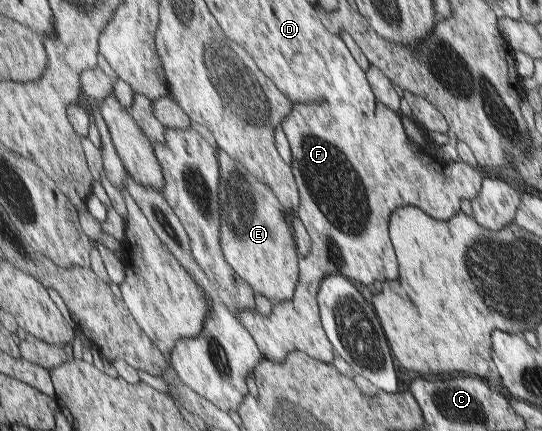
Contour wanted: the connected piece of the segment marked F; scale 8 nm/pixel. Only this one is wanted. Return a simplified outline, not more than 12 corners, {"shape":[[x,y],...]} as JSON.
{"shape":[[382,102],[296,104],[281,126],[311,238],[263,356],[332,363],[320,282],[398,278],[389,220],[448,222],[485,171],[441,163]]}

